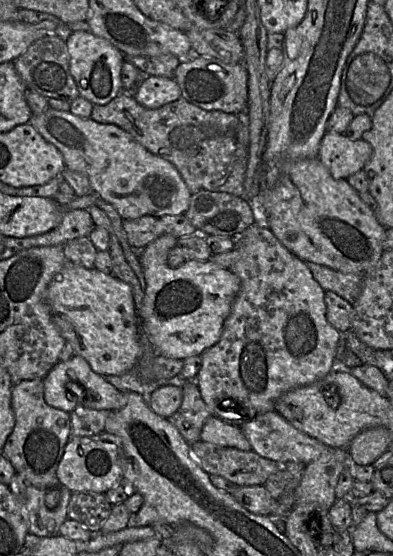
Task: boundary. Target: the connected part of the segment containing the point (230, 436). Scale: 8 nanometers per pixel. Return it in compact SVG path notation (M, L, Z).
M210 416L201 431L200 441L222 447L233 447L242 451L250 451L252 447L238 426L233 426Z

